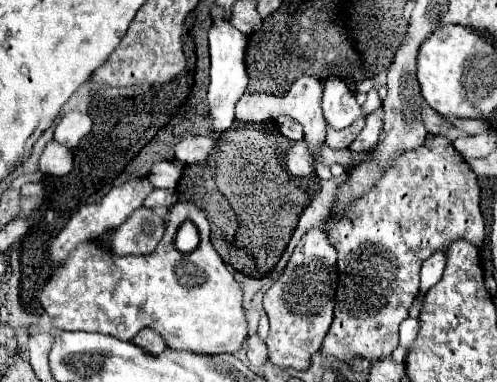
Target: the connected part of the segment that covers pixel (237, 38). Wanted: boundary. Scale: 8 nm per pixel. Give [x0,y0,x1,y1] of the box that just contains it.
[207,18,249,134]

